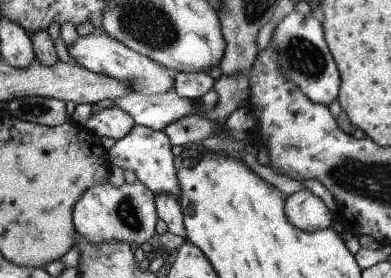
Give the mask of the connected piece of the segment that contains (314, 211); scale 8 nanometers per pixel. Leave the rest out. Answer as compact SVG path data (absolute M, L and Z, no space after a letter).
M303 188L287 197L286 214L292 225L296 225L303 231L312 232L327 229L327 227L332 224L332 216L335 216L338 213L332 214L327 208L327 205L323 202L323 199L313 194L308 188Z

